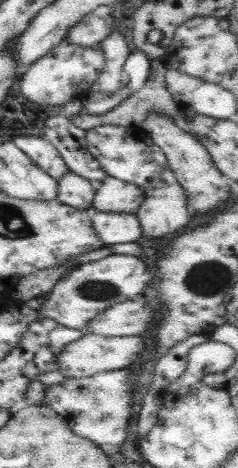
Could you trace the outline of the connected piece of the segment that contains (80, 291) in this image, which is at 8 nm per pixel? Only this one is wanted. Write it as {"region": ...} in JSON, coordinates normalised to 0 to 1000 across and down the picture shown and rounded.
{"region":[[[466,541],[416,556],[332,564],[315,575],[282,577],[265,590],[248,590],[214,620],[181,628],[181,647],[151,662],[160,679],[227,684],[273,701],[361,705],[366,690],[445,658],[475,654],[487,645],[550,643],[580,637],[626,603],[634,603],[634,585],[601,562],[601,549]]]}

